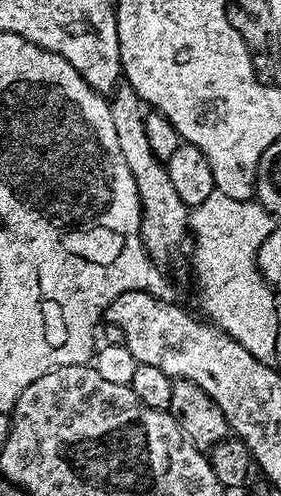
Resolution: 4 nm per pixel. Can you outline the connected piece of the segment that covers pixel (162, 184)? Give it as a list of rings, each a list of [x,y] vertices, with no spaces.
[[[119,85],[114,88],[108,99],[110,112],[112,113],[112,125],[116,125],[116,142],[120,144],[120,153],[124,156],[124,162],[128,165],[132,173],[132,181],[136,181],[136,193],[140,197],[142,206],[142,240],[146,246],[146,251],[155,260],[163,261],[169,257],[173,251],[178,251],[182,247],[182,242],[188,239],[188,208],[184,201],[180,201],[180,196],[176,194],[176,189],[172,186],[172,177],[168,177],[168,169],[165,162],[152,153],[152,148],[148,146],[148,132],[144,130],[144,121],[148,111],[142,102],[142,98],[129,85]]]

